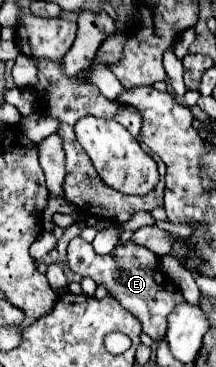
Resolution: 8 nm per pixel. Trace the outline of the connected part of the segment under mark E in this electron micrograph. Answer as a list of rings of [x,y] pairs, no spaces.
[[[73,238],[67,246],[67,266],[71,272],[79,276],[89,276],[97,284],[105,286],[107,292],[135,318],[139,318],[141,328],[145,334],[149,334],[153,340],[165,338],[167,330],[167,314],[173,310],[175,304],[183,302],[181,290],[159,270],[159,258],[135,244],[135,242],[125,242],[115,246],[113,252],[99,256],[91,244],[87,244],[83,238]]]

